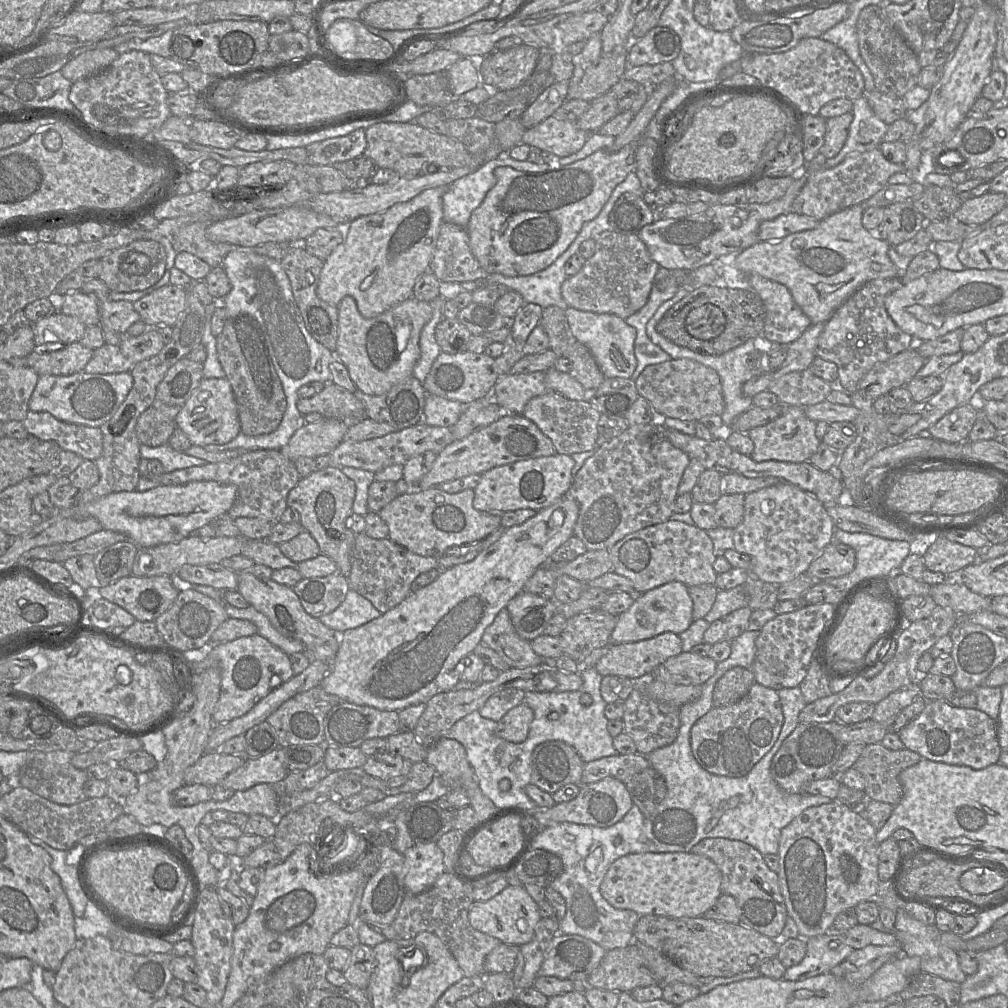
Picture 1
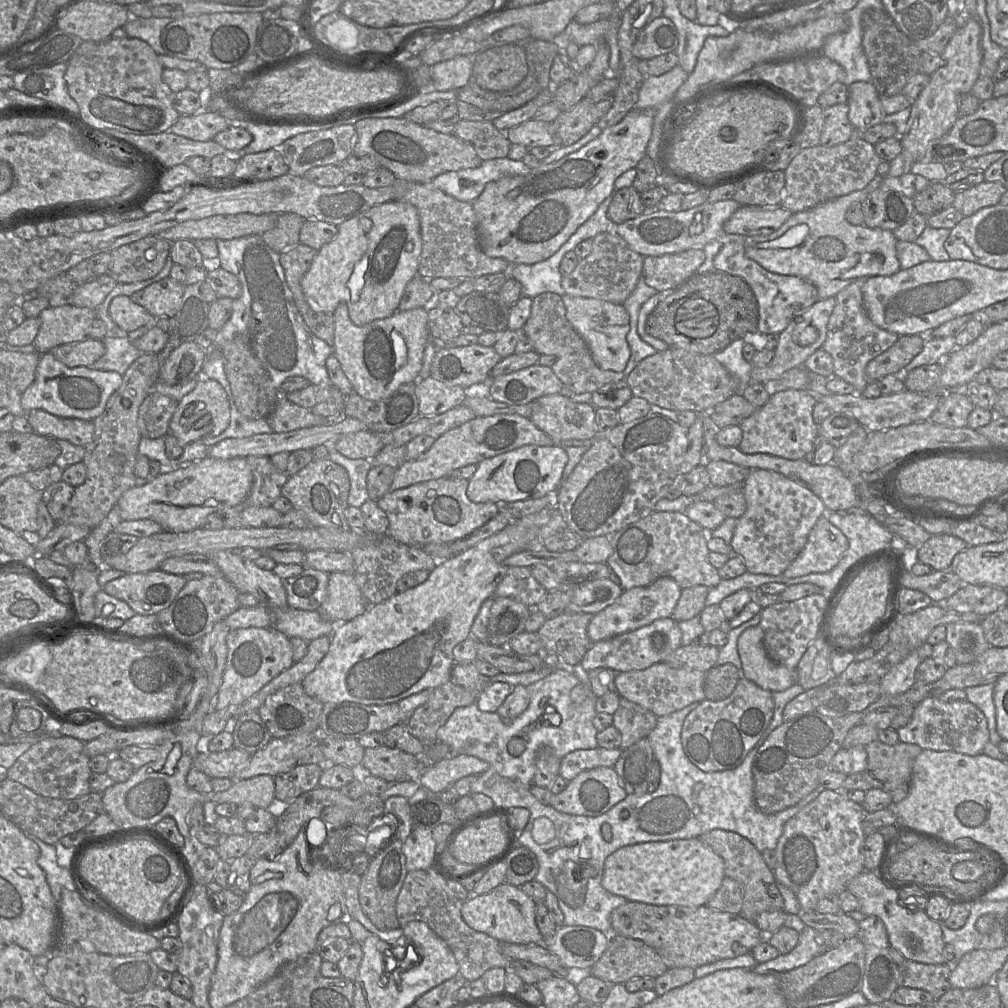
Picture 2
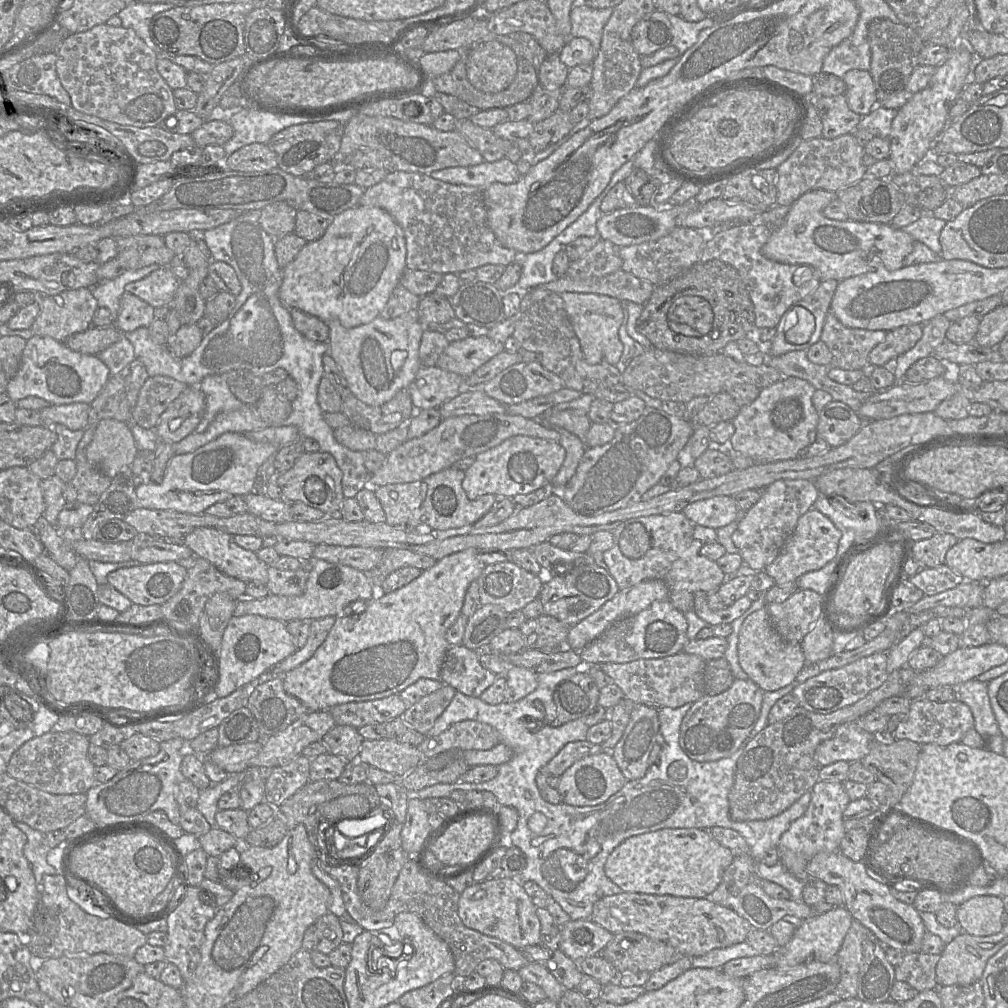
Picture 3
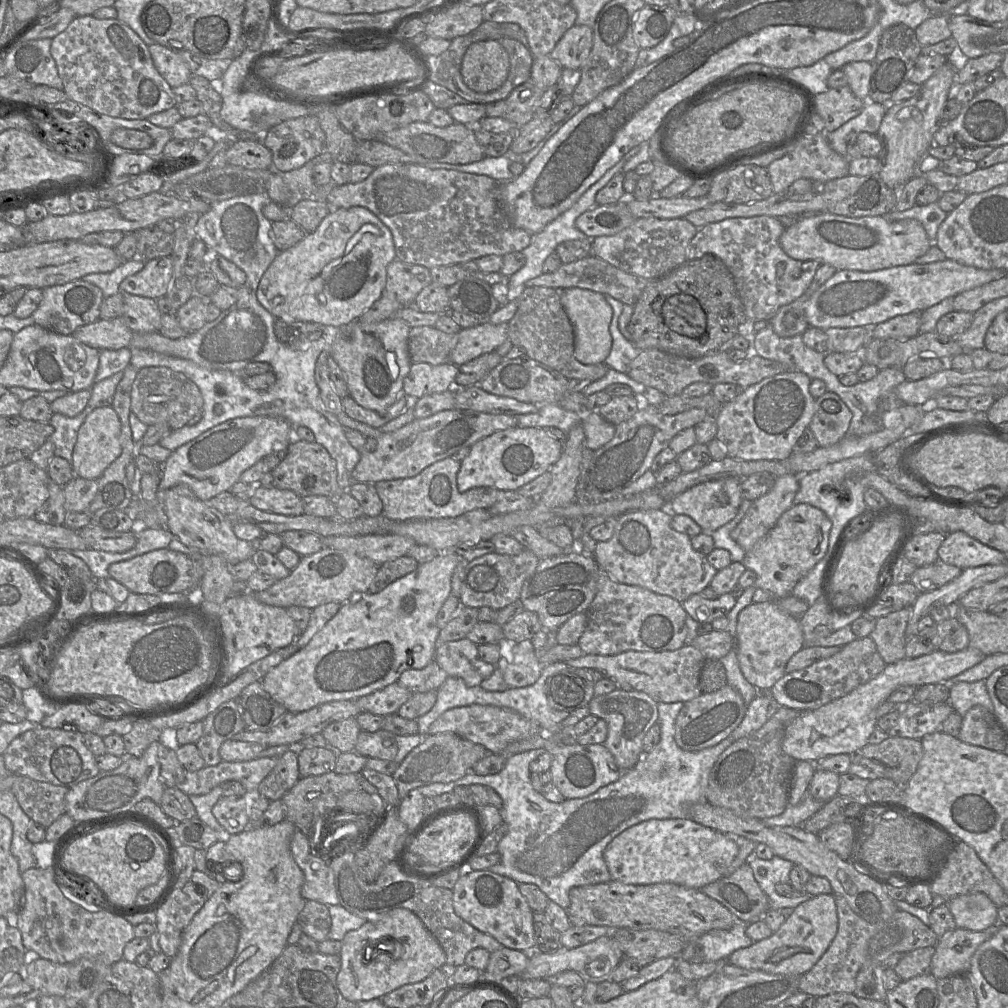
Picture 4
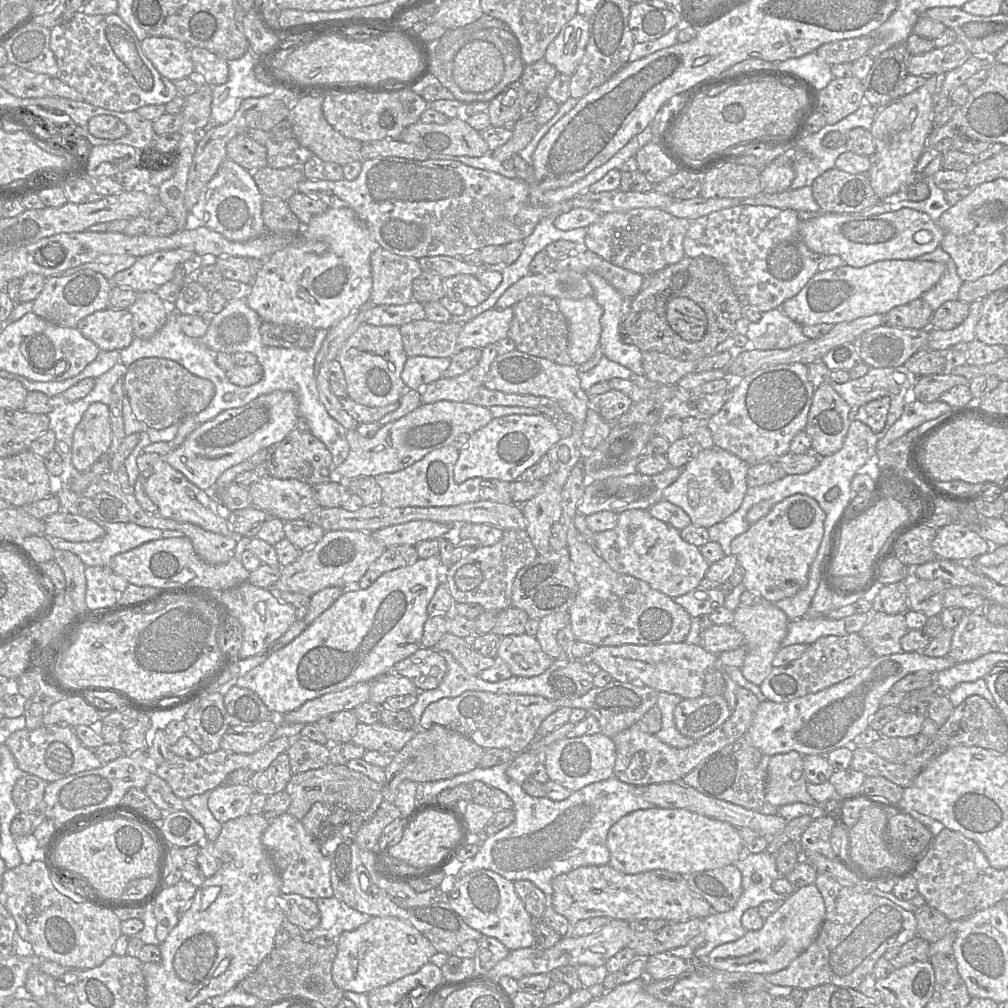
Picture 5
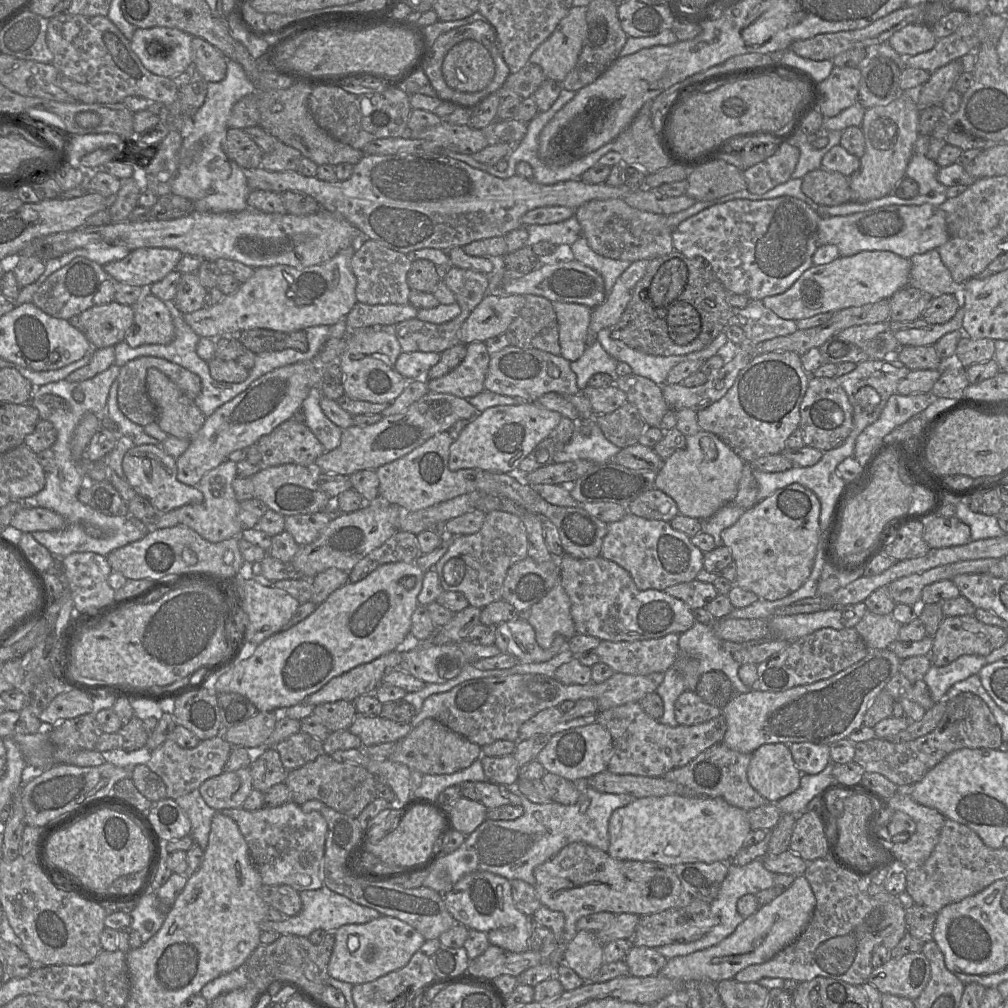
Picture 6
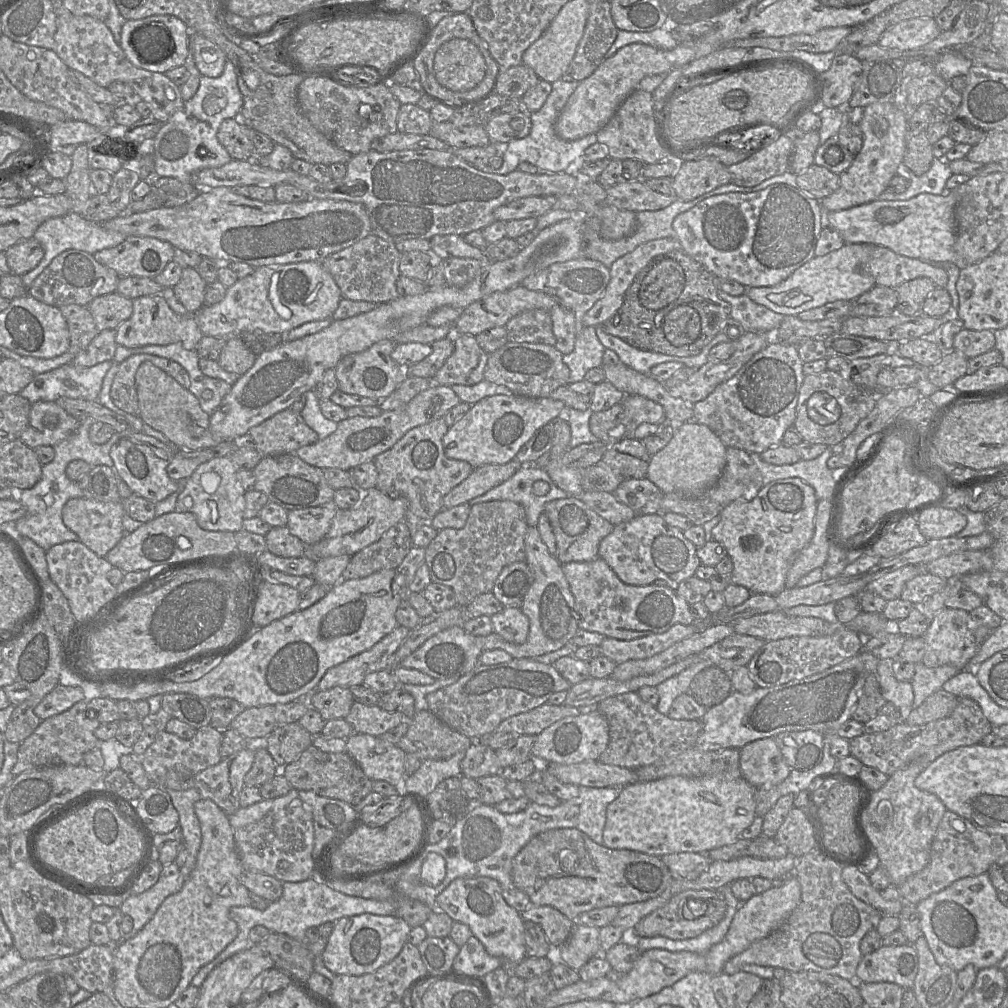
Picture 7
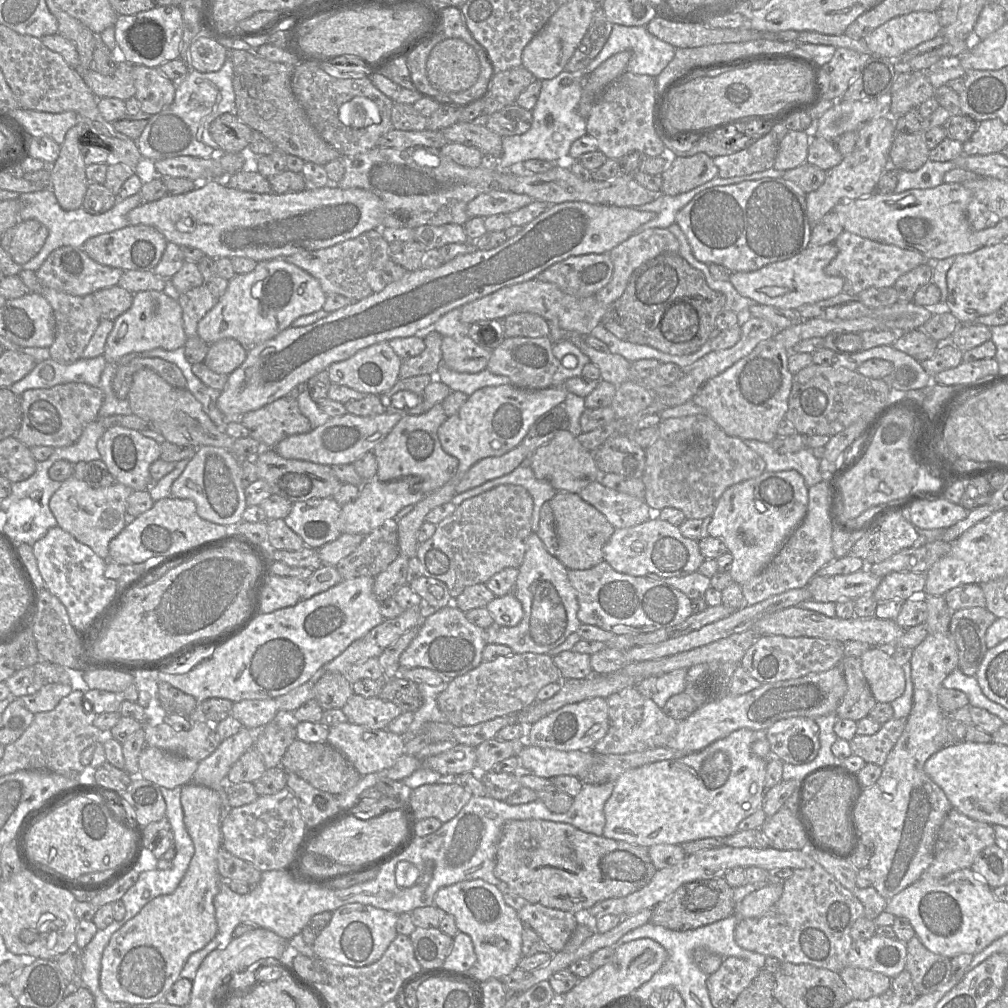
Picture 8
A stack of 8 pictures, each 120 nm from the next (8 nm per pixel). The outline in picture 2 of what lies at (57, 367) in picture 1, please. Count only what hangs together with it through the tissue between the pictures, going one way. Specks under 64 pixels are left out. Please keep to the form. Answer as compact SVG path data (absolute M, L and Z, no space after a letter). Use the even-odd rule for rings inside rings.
M87 337L81 341L62 344L49 352L67 367L91 367L105 353L102 340Z

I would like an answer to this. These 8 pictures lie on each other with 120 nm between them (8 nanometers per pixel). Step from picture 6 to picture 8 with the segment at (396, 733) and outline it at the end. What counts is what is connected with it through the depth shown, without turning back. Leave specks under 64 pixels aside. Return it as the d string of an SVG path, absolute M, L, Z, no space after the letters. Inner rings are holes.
M353 694L341 708L348 722L371 729L386 729L402 710L379 696L366 698Z

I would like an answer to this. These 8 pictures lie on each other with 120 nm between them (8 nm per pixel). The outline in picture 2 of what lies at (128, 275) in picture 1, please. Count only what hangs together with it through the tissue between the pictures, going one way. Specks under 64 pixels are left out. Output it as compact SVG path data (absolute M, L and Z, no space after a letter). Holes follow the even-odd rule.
M146 236L110 252L107 274L117 283L135 283L157 275L165 265L171 243L158 236Z

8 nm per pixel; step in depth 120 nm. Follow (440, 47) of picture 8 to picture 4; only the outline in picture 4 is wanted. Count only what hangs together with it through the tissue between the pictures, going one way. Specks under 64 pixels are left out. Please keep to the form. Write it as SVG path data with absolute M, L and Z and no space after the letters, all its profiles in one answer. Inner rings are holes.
M497 40L471 44L461 63L464 83L477 93L489 93L500 88L509 72L509 56Z

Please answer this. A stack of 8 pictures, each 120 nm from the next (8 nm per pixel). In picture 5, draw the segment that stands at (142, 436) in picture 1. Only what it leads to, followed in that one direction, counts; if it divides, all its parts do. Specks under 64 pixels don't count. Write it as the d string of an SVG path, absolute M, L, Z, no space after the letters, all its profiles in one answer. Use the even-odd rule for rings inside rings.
M142 358L132 363L124 376L125 395L136 419L161 430L204 410L214 396L213 383L193 375L180 364L165 358Z

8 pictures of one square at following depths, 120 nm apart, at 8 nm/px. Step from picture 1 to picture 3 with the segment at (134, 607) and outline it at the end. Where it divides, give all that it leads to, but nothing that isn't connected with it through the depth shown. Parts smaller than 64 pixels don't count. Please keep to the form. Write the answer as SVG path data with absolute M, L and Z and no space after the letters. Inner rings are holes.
M159 562L120 568L108 574L108 583L138 605L162 605L182 587L187 575L178 562Z

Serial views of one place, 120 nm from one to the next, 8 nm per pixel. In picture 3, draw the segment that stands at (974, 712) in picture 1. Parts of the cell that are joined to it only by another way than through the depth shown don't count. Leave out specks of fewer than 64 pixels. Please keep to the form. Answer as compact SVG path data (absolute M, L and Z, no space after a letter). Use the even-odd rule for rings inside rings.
M923 697L911 701L908 719L899 723L892 734L897 740L907 739L920 745L935 743L947 746L961 742L965 733L972 728L974 728L974 717L965 703L958 700L934 702Z

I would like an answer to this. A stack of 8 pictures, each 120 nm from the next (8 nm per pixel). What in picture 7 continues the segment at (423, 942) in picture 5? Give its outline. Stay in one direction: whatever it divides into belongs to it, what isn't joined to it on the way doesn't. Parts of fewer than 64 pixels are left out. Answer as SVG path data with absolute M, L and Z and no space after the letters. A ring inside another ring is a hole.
M363 913L334 922L332 933L320 956L325 967L335 975L360 976L376 971L391 962L408 941L411 927L397 916Z

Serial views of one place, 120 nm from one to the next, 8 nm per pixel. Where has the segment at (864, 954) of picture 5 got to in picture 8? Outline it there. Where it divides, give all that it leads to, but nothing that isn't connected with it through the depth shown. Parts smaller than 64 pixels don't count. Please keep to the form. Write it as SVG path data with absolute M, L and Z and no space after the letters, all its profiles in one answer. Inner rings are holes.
M819 863L801 869L794 869L790 878L783 883L780 899L759 918L738 920L734 937L736 943L749 951L766 957L779 959L782 963L809 964L839 973L848 966L848 954L853 944L851 928L855 921L865 916L861 901L844 887L833 875Z

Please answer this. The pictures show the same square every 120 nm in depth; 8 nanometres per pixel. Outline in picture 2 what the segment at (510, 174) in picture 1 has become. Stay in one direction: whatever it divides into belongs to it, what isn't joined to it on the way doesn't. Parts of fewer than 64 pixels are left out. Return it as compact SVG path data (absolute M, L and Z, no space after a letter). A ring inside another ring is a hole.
M634 108L628 112L619 123L603 129L597 138L590 141L579 150L550 164L540 165L539 167L533 168L528 174L505 177L487 183L483 192L472 203L477 216L479 242L484 253L490 257L503 258L510 264L535 264L551 257L570 238L570 236L596 212L599 205L611 194L615 180L627 170L635 168L638 162L646 155L646 147L652 135L653 122L654 118L652 110L640 110Z

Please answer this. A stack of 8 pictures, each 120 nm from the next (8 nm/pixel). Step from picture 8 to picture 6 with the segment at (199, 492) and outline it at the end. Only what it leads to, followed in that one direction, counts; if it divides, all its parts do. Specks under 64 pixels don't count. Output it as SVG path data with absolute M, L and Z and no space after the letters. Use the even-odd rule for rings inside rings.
M226 460L203 475L197 487L204 496L201 504L187 504L176 509L178 524L184 524L197 532L202 538L218 543L230 538L241 537L242 526L239 522L239 501L232 486L237 475L236 462Z

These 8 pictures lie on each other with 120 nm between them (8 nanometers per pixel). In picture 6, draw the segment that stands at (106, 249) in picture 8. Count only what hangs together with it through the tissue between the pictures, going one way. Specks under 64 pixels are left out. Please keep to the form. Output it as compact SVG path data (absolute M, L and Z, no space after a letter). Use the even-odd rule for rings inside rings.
M139 248L132 250L122 260L102 266L118 283L143 288L162 280L176 269L182 253L168 248Z

